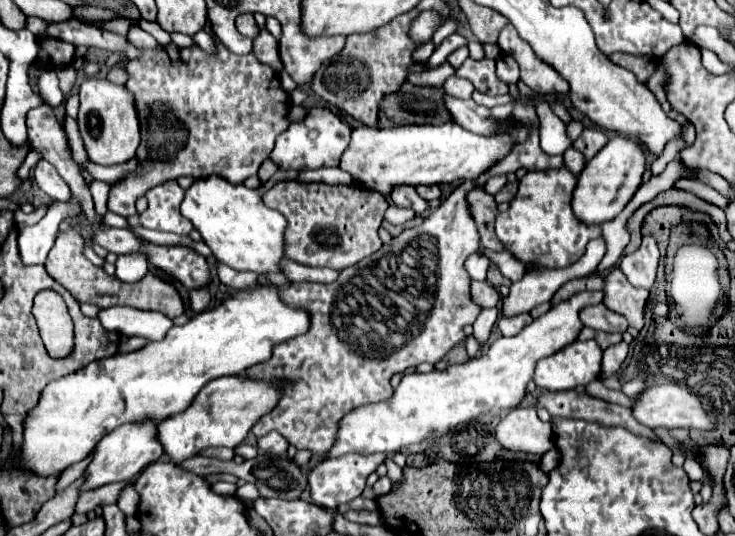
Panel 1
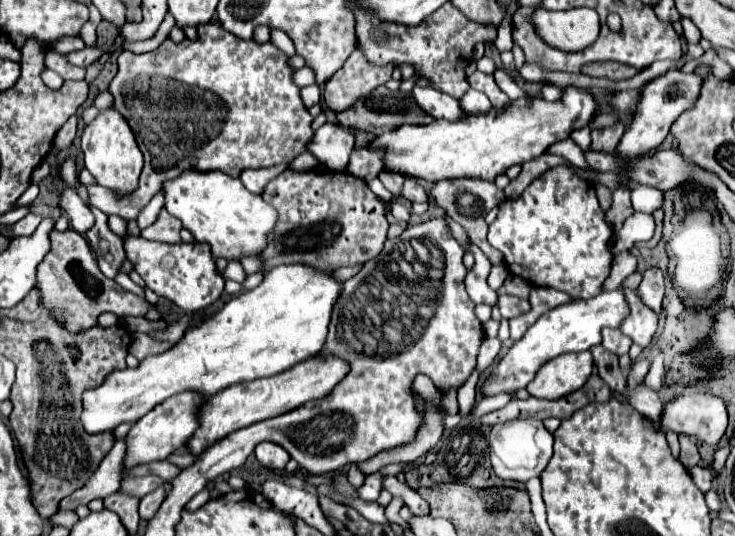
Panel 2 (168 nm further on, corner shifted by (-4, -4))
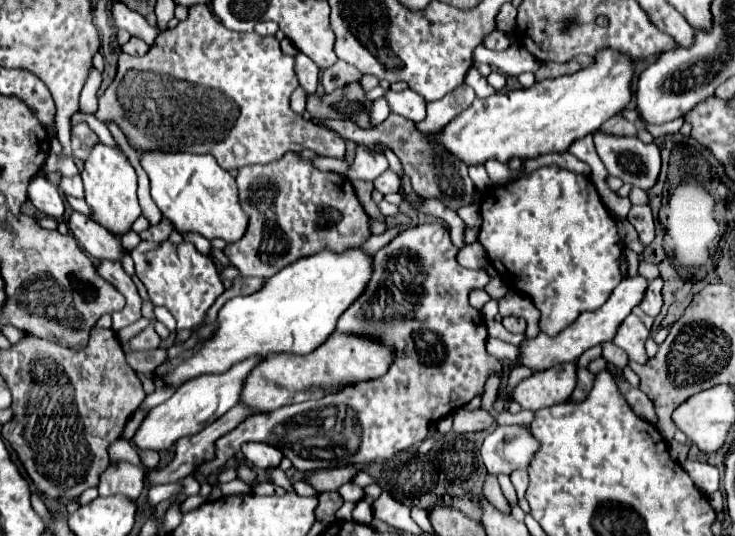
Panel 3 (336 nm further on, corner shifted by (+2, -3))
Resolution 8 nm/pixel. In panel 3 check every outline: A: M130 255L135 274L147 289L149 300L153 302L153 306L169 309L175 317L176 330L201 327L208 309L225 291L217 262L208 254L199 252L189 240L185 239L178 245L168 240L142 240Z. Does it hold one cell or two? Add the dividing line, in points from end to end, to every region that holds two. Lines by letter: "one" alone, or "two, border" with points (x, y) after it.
A: one

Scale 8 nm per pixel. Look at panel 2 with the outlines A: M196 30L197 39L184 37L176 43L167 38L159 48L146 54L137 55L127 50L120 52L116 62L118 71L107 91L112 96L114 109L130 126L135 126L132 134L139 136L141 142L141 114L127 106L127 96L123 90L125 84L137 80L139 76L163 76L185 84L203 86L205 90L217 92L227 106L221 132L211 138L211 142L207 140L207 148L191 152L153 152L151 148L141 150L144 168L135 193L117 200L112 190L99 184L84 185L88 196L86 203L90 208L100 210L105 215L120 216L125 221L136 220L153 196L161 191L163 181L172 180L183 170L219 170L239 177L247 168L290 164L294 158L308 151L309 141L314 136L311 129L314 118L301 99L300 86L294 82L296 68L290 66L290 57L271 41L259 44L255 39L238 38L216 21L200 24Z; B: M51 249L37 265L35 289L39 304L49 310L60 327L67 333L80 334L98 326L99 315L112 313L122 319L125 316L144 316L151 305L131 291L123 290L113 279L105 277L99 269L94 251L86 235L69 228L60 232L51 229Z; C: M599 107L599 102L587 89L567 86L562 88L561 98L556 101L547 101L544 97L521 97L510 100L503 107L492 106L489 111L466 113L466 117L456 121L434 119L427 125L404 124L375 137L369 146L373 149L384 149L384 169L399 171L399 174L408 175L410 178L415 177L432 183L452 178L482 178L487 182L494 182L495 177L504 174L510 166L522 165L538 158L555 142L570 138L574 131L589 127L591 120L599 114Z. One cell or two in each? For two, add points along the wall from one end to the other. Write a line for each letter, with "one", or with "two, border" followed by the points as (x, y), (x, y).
A: one
B: one
C: one

